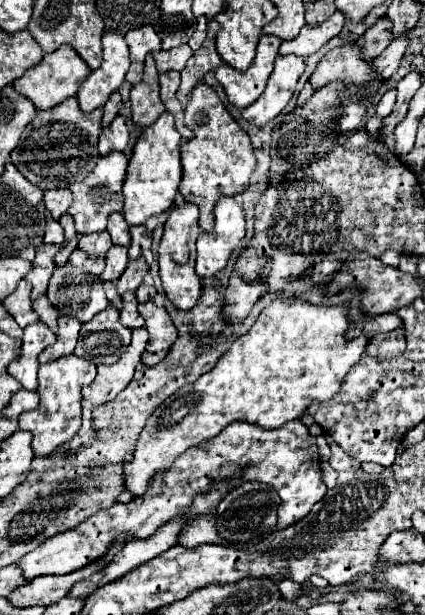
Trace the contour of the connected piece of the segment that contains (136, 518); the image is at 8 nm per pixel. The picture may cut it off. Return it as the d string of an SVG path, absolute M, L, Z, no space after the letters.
M295 420L275 430L263 430L247 422L233 422L231 426L227 426L227 430L223 430L223 434L217 434L215 438L193 446L191 450L183 452L173 462L173 466L155 474L143 496L133 498L129 504L113 504L111 508L93 514L77 528L47 538L33 552L25 554L19 560L23 578L31 580L43 574L71 574L103 558L103 554L107 554L111 542L115 542L119 534L127 534L127 540L149 538L151 534L155 534L155 530L159 530L159 526L175 518L187 518L193 496L199 492L205 494L209 490L209 484L219 478L231 480L237 486L247 480L273 486L281 498L281 506L277 524L271 530L283 530L303 520L311 512L313 504L323 500L327 494L327 486L321 480L321 460L317 444L315 438L307 432L307 426Z

